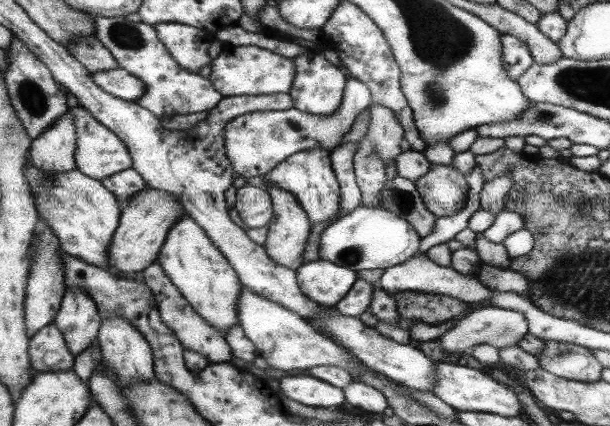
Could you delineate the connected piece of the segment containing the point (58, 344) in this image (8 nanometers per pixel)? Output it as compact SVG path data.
M54 323L45 325L30 337L28 354L36 373L72 370L75 363L62 332Z

